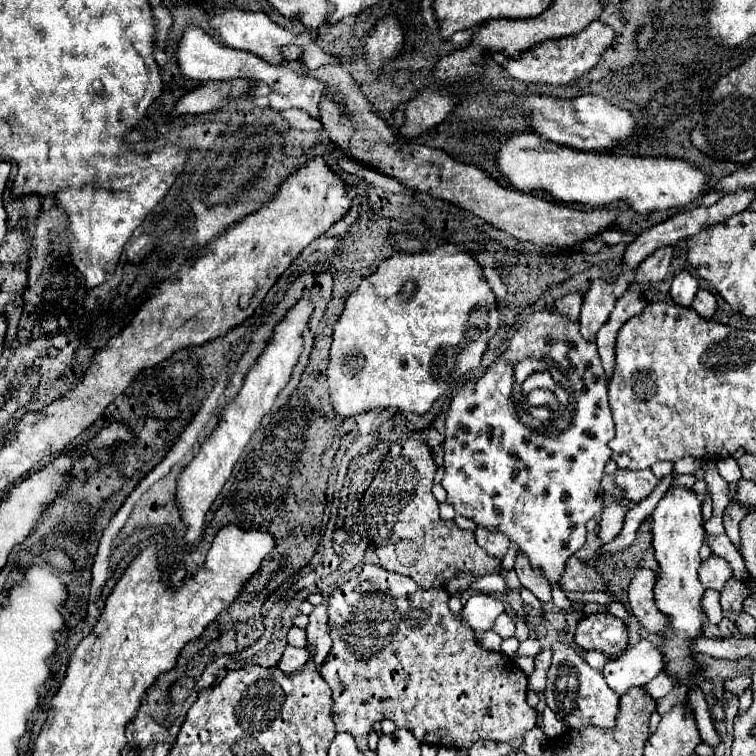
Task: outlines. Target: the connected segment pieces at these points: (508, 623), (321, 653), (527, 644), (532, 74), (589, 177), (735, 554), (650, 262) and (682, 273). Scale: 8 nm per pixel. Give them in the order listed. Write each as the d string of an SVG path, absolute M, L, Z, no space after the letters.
M506 613L498 615L498 617L496 617L496 623L494 623L494 631L496 631L502 639L512 637L512 635L514 635L514 623L512 623L512 619L510 619Z
M316 605L314 611L308 615L310 621L306 625L306 639L308 645L306 649L312 653L312 659L316 665L322 665L326 655L330 653L332 647L332 639L328 635L328 613L326 613L326 605Z
M530 637L530 639L526 639L526 641L520 643L518 651L514 653L514 659L520 659L520 657L534 657L534 655L538 655L538 651L540 651L540 641L534 639L534 637Z
M592 21L586 29L582 29L576 35L552 39L552 41L544 41L540 45L534 45L520 59L508 59L508 57L496 55L496 53L492 57L510 73L510 77L514 77L518 81L568 85L568 83L576 81L578 77L582 77L584 73L588 73L600 61L600 55L610 47L612 41L614 41L614 29L606 23Z
M536 133L510 135L508 141L502 141L496 161L500 163L500 171L520 191L528 193L534 189L546 189L558 201L584 203L592 207L602 207L624 199L638 213L668 211L672 207L688 205L706 189L706 175L682 159L640 159L584 153L570 147L560 147Z
M706 535L704 543L710 545L712 553L724 557L724 559L732 565L734 577L736 577L736 579L744 581L744 577L746 577L746 565L744 565L744 559L742 559L740 551L732 545L732 541L728 539L728 535L718 535L718 537L714 537L714 539L708 539L708 535Z
M668 245L668 247L660 247L656 249L642 265L640 265L640 271L636 275L636 283L640 283L642 291L648 289L648 285L654 285L658 281L662 281L670 269L670 261L672 261L672 253L674 253L674 247Z
M684 267L678 269L678 271L674 273L672 287L670 287L672 299L674 299L678 305L682 305L682 307L690 307L692 297L696 295L696 291L698 291L698 279L696 279L690 271L686 271Z

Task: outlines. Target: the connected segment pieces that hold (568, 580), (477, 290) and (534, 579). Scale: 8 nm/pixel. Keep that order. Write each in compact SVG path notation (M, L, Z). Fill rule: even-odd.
M574 555L566 563L566 569L558 583L560 583L560 589L564 591L594 591L604 587L602 577L594 573L586 563L578 561Z
M442 245L434 253L394 253L390 259L382 261L380 267L370 277L366 277L360 283L360 287L348 297L344 313L340 315L340 319L334 325L330 363L328 363L328 371L326 371L334 411L340 417L352 417L352 415L372 411L378 407L388 409L388 411L406 411L406 413L420 413L420 415L426 413L432 407L432 403L438 397L442 397L454 381L458 381L460 377L464 377L466 373L470 373L472 369L476 369L480 365L482 353L500 325L498 317L500 317L500 313L498 313L496 297L494 297L490 285L486 283L482 267L476 261L472 261L468 253L462 253L456 245Z
M518 551L518 555L516 555L514 571L518 573L520 583L522 583L526 589L530 589L540 601L546 603L546 601L552 599L552 587L548 585L548 579L546 579L538 569L534 569L534 567L530 565L528 557L524 557L522 551Z

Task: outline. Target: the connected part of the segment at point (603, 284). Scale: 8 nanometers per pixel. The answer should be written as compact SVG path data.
M596 279L588 293L584 295L584 303L582 303L582 313L580 313L580 333L594 341L596 331L608 321L612 309L616 303L616 295L614 295L614 285L610 281L604 279Z

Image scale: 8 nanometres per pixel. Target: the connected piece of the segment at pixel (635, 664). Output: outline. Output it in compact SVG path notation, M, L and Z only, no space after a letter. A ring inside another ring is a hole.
M642 639L632 649L622 651L614 661L608 661L602 673L610 689L622 695L632 687L644 687L650 683L662 667L662 653L650 641Z

